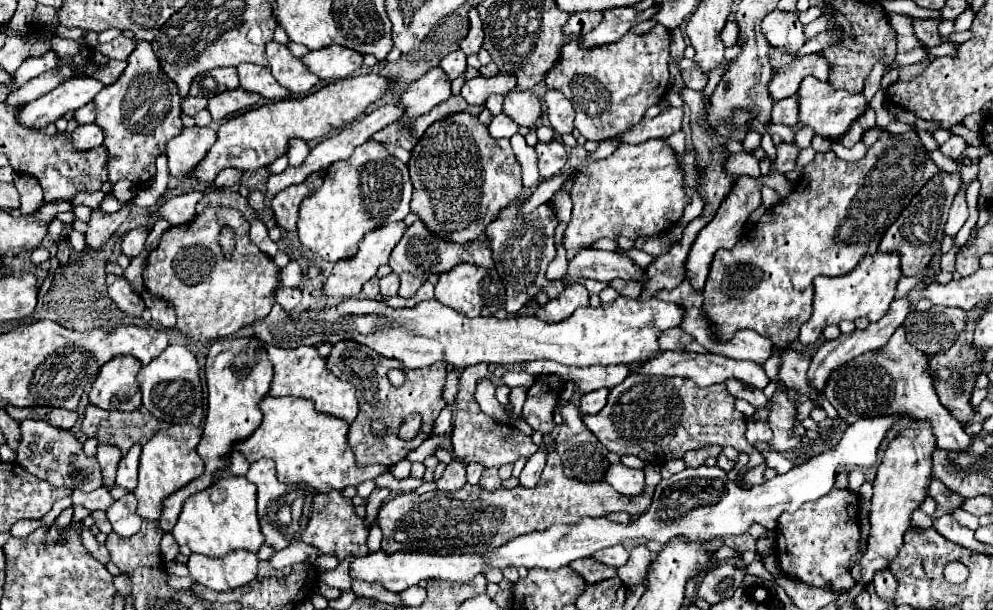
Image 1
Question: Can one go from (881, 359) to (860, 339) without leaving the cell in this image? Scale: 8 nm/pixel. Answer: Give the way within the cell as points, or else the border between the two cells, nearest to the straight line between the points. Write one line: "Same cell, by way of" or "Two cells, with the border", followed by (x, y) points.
Two cells, with the border (846, 364), (853, 361), (853, 358), (861, 357), (861, 354), (880, 350), (883, 346), (887, 345), (887, 342), (889, 342), (894, 333)

